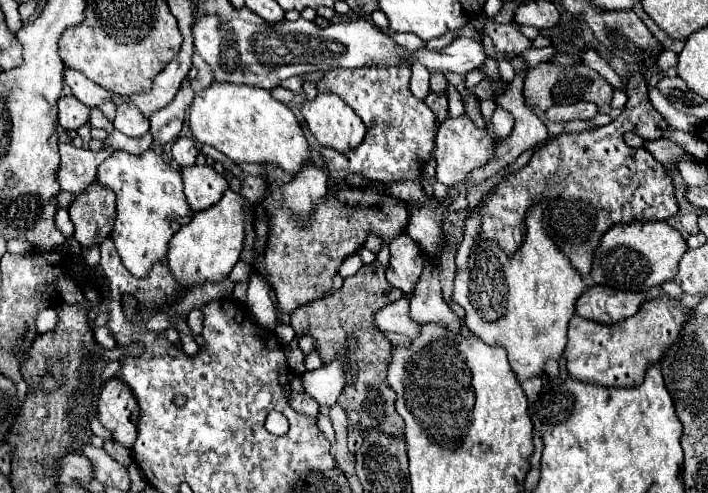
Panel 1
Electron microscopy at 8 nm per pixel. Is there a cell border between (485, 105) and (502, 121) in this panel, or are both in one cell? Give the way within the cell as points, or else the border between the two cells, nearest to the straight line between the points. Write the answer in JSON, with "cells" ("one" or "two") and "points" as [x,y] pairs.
{"cells":"two","points":[[488,130],[493,129],[492,117],[493,113],[495,113],[495,109],[497,109],[498,106]]}

